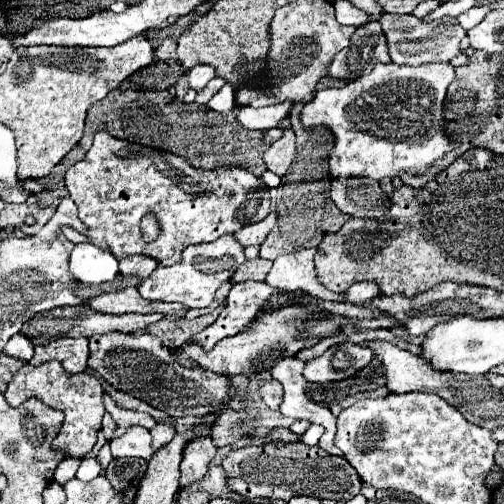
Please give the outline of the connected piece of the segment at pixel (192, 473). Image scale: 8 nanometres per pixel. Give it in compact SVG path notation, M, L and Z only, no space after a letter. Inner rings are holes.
M201 435L191 439L183 449L183 461L181 461L181 487L187 487L189 483L201 479L207 473L207 467L211 459L215 457L217 447L213 445L209 435Z

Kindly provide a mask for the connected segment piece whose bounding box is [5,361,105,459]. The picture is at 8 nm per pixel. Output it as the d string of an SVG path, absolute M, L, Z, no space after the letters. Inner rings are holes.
M49 361L43 365L29 365L27 363L9 381L9 387L5 391L5 399L11 407L19 407L19 403L23 403L29 397L43 399L43 403L47 403L49 407L61 409L65 413L61 433L57 435L53 447L67 451L67 455L75 457L75 459L83 459L93 449L93 445L97 443L97 433L101 429L101 419L105 415L103 387L95 375L85 373L85 371L69 375L61 367L61 363L57 363L57 361Z

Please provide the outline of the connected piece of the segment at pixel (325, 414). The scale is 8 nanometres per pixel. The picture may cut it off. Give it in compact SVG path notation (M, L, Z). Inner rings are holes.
M285 357L273 367L273 379L277 379L285 389L281 413L287 417L293 417L293 419L307 419L311 423L321 425L325 433L319 440L319 446L331 455L341 455L341 451L333 443L337 419L329 409L307 399L307 395L305 395L307 381L303 379L301 371L303 371L303 361L299 361L295 357Z

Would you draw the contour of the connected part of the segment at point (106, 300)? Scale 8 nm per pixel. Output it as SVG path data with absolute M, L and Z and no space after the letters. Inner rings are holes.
M127 287L121 291L113 291L113 293L103 293L99 297L89 299L87 305L91 309L103 311L103 313L161 313L161 315L183 317L189 311L189 307L183 307L181 303L147 301L139 295L137 287Z

